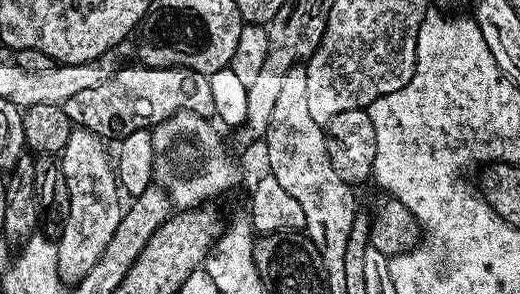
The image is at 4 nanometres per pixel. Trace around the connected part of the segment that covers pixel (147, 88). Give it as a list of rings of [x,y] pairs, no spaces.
[[[134,62],[112,74],[108,82],[100,82],[100,86],[92,86],[92,90],[68,98],[62,109],[68,114],[71,125],[87,128],[103,141],[118,142],[134,131],[153,129],[155,124],[177,112],[195,112],[200,118],[213,121],[216,102],[212,99],[209,76],[187,68],[148,68]]]

